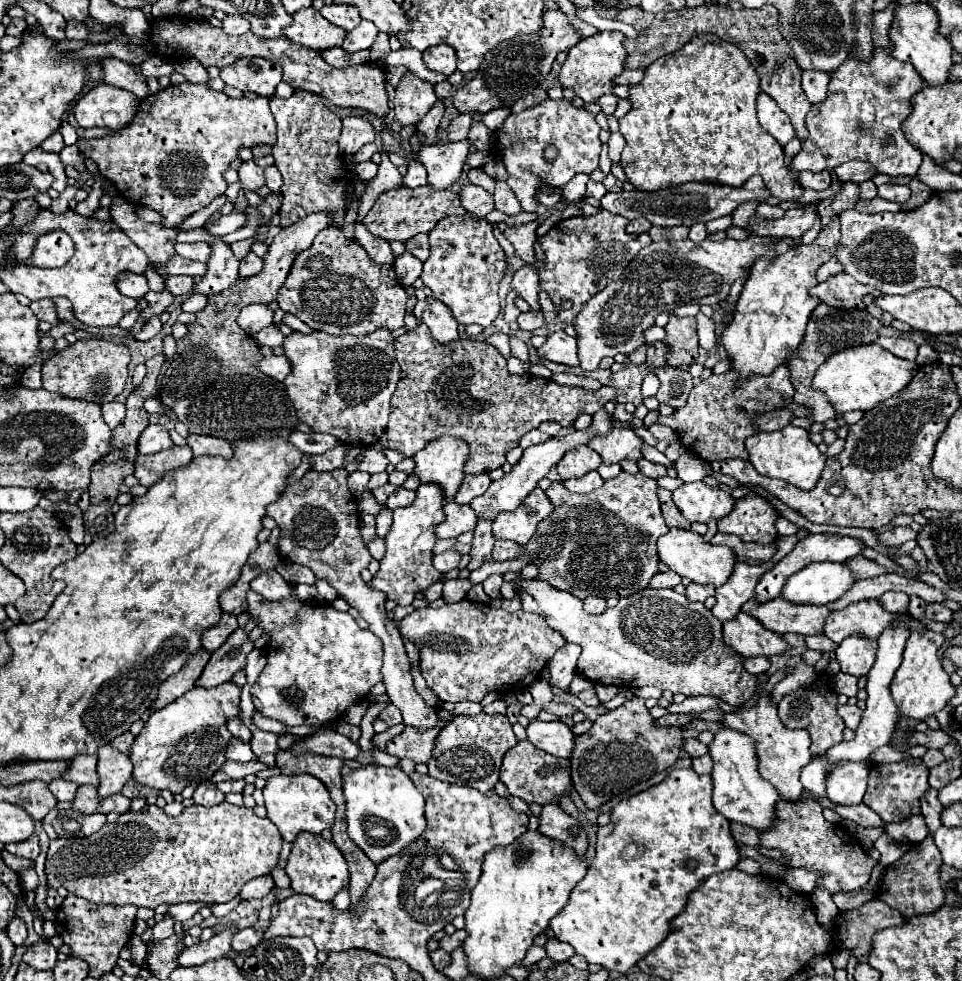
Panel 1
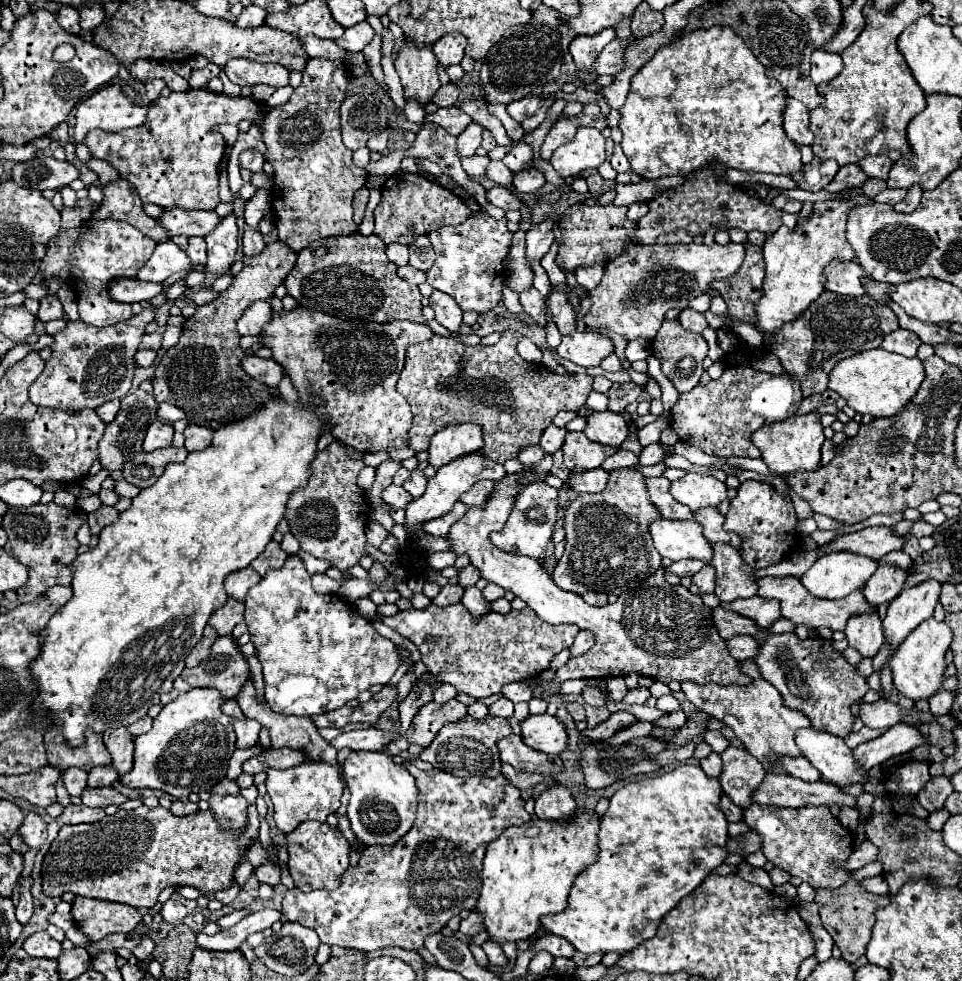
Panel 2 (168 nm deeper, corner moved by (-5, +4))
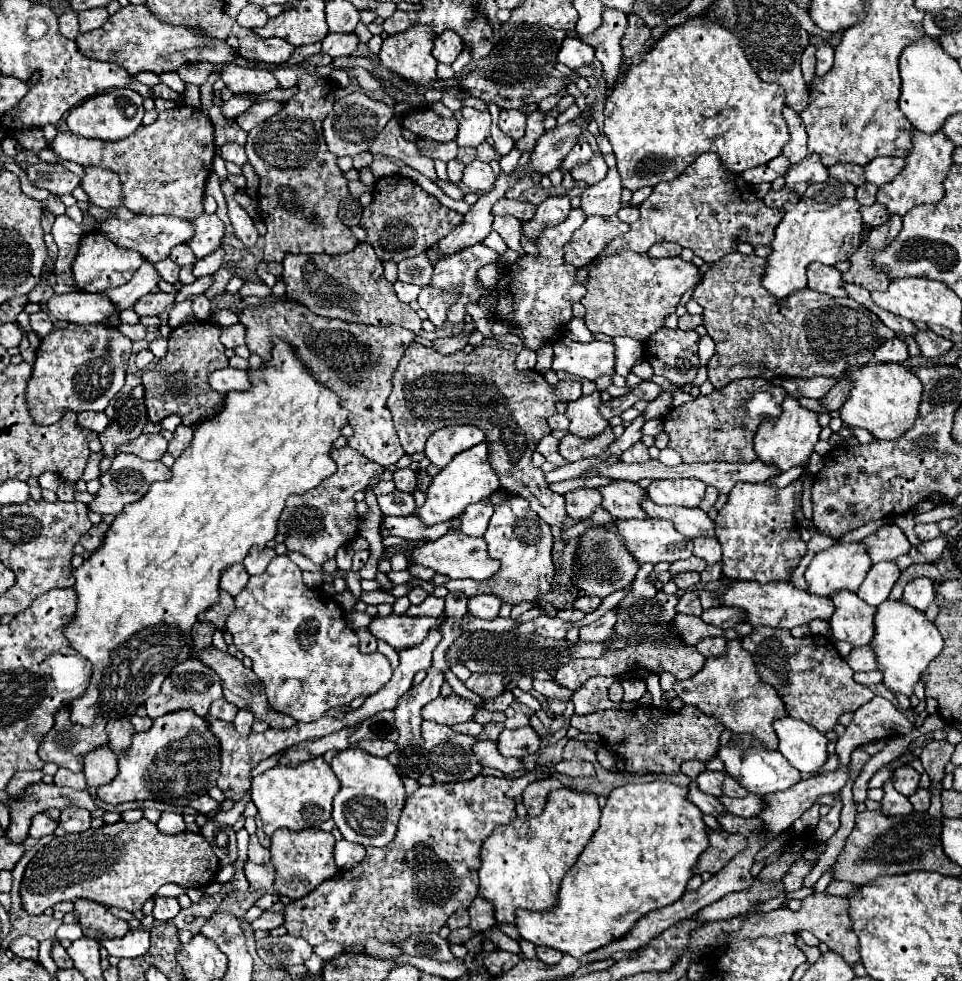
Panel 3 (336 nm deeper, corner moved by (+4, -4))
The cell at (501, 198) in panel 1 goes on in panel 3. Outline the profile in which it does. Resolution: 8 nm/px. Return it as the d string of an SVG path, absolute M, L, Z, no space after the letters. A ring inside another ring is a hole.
M473 161L465 167L461 185L465 185L471 191L489 191L493 187L493 181L495 181L495 173L493 173L491 165Z

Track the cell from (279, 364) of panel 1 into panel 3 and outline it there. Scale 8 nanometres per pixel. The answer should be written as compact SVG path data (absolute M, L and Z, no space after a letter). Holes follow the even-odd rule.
M225 367L219 369L211 375L211 387L219 393L227 393L227 391L247 391L247 387L251 387L249 375L247 371L241 369L233 369L233 367Z

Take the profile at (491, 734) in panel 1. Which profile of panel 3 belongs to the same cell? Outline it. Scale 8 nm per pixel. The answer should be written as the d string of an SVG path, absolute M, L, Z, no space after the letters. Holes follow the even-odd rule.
M423 721L421 723L421 735L425 739L425 755L429 761L429 771L435 781L467 781L481 773L481 763L475 759L473 745L479 741L473 735L455 733L449 725L441 725L435 721Z

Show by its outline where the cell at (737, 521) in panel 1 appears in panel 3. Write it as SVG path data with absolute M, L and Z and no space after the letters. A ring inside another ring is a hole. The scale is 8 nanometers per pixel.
M799 481L783 489L775 489L767 483L737 483L731 489L729 501L715 519L717 541L723 547L723 575L727 579L757 583L791 579L791 573L808 550L793 519L793 495L797 489L801 489Z

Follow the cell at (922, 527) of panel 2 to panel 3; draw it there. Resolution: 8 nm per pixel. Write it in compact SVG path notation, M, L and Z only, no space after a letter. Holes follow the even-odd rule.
M937 523L917 525L917 527L915 527L915 535L917 535L919 541L929 541L929 539L939 537L939 527L937 527Z

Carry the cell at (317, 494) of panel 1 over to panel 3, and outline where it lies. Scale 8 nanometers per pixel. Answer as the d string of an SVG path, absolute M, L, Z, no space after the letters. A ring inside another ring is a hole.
M351 447L333 449L331 459L335 459L337 471L331 477L323 479L315 489L287 497L287 505L277 523L279 533L285 535L287 549L305 555L317 565L323 565L327 559L335 559L337 549L349 545L357 537L359 515L355 511L353 495L357 491L363 491L373 475L383 473L381 465L351 451Z

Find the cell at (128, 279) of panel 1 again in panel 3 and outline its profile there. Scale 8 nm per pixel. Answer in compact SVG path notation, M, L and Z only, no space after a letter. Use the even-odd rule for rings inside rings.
M83 291L53 295L43 305L43 309L59 321L69 321L69 323L79 323L79 325L105 321L107 317L119 311L111 299L105 299L105 295L83 293Z

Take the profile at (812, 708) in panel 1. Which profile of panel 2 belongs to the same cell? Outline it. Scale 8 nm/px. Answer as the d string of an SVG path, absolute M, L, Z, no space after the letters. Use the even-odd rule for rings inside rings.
M796 633L770 635L766 643L760 645L754 661L760 675L782 693L784 705L804 711L814 729L828 731L838 737L846 737L852 731L854 715L850 707L852 703L862 701L870 687L866 679L858 673L858 669L832 647L830 639L800 639Z

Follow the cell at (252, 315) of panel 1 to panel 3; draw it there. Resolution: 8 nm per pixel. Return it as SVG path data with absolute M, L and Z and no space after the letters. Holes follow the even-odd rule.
M241 323L225 327L221 333L221 343L231 349L235 349L237 345L243 345L245 343L245 327Z

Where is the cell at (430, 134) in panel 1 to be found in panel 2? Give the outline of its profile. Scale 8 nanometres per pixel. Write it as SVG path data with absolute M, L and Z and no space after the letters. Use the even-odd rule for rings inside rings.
M428 123L418 133L414 145L406 151L408 157L420 157L430 159L442 167L442 173L454 177L458 185L464 185L468 193L474 195L474 199L484 207L484 210L495 219L507 222L505 212L493 206L486 199L486 189L468 177L460 165L460 155L456 155L456 137L446 133L442 127L436 127L434 123Z

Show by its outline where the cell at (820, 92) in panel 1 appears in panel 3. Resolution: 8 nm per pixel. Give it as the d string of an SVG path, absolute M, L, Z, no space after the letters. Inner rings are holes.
M821 43L817 47L817 67L815 67L815 75L823 77L829 69L833 67L833 47L827 43Z

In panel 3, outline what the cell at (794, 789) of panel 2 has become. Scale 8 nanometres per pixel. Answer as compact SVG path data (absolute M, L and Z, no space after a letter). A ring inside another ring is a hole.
M749 793L743 799L731 799L731 797L721 795L719 801L725 805L725 809L731 815L737 815L737 817L755 817L759 815L759 811L765 809L765 797L757 793Z

